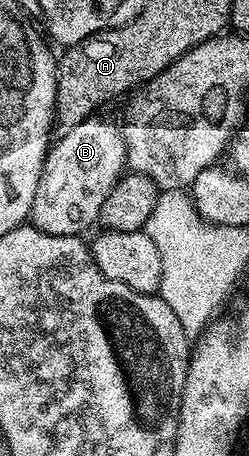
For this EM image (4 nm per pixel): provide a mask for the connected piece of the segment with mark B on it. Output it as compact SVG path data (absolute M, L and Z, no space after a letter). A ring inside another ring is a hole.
M82 120L76 128L68 128L63 137L52 143L43 173L37 182L30 223L50 236L79 236L98 221L101 206L109 198L109 190L127 168L127 141L124 133L107 120Z

